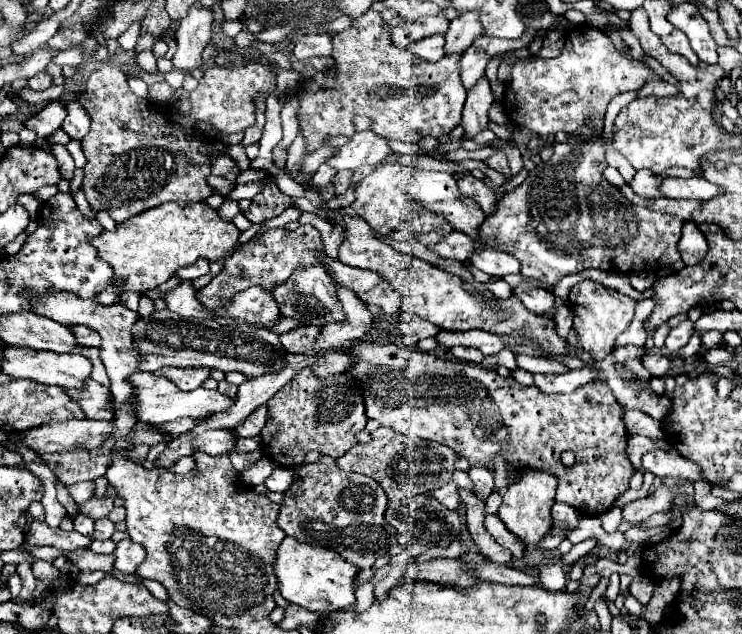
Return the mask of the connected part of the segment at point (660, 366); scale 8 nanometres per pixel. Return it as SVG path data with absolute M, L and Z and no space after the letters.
M662 353L644 355L642 363L644 363L644 367L648 367L648 371L650 371L652 377L666 377L668 369L672 367L672 365L670 365L670 359L668 359L666 355L662 355Z

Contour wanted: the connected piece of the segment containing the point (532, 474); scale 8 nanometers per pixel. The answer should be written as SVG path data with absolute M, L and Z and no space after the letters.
M520 469L520 477L512 485L508 485L508 491L502 499L502 505L498 509L498 517L506 523L506 527L518 535L526 543L526 559L530 563L542 563L548 561L550 557L560 557L558 551L536 551L536 543L550 531L552 521L550 521L550 507L554 505L554 493L556 493L556 477L552 473L536 471L536 469Z

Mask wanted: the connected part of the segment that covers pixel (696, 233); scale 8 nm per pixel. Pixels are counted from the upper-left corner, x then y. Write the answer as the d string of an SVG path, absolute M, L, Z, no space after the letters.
M692 221L684 223L682 237L680 237L680 243L678 243L678 251L680 251L682 261L686 265L696 265L698 261L704 259L708 245L706 245L706 239L704 239L704 235L698 229L696 223L692 223Z

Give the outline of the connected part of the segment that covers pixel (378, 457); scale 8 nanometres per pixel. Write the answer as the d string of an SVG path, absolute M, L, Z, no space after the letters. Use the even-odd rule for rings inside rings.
M380 427L370 435L372 435L370 443L354 445L344 457L336 459L336 463L344 471L362 473L376 479L388 493L388 499L392 501L394 499L404 501L404 497L414 497L420 493L440 489L452 479L454 463L460 459L460 455L452 453L452 449L448 449L446 445L436 445L432 441L422 439L410 439L388 427Z

